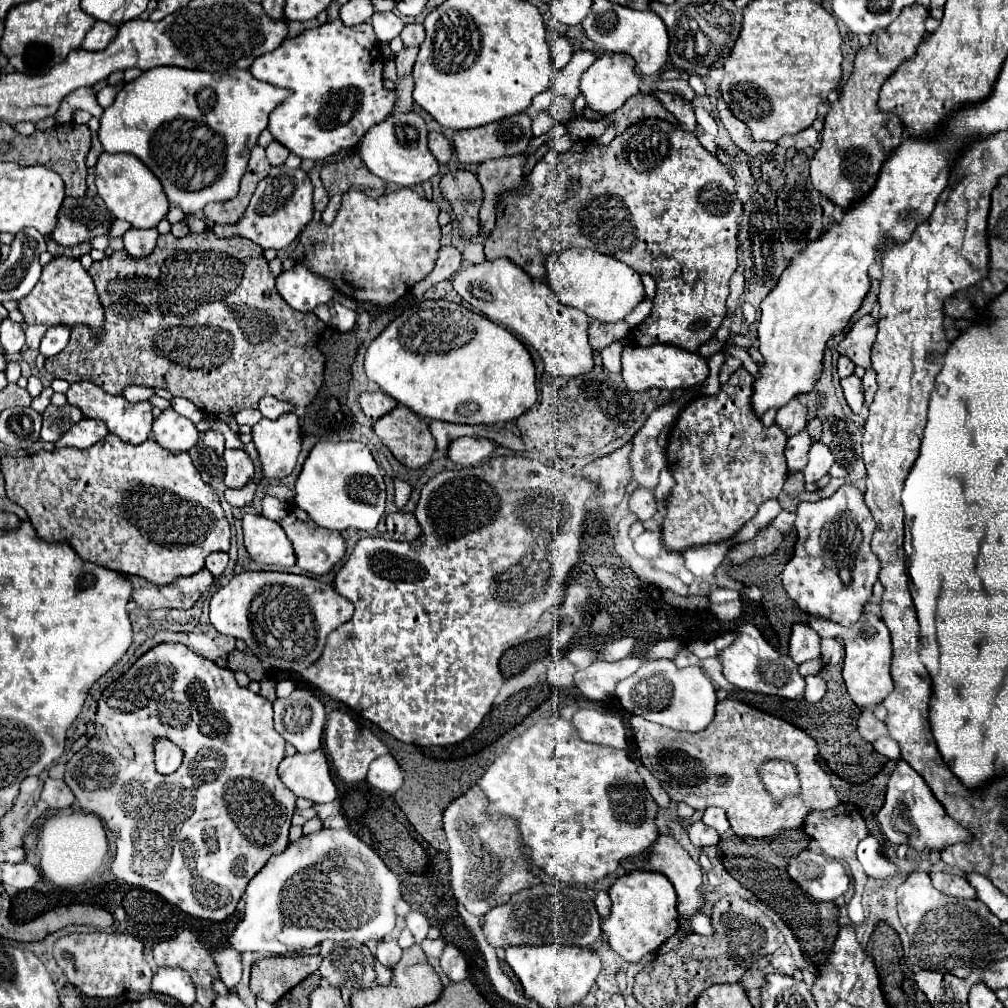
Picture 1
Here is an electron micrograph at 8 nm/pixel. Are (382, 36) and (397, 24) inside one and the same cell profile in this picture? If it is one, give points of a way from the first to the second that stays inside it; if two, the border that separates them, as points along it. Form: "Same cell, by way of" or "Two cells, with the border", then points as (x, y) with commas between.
Same cell, by way of (390, 31)

